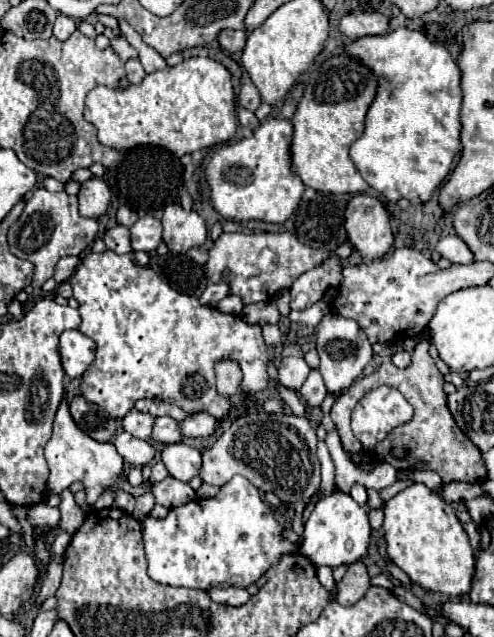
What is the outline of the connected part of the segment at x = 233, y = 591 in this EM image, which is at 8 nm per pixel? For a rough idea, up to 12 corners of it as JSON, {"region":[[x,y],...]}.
{"region":[[241,587],[211,589],[209,597],[233,607],[249,601]]}

